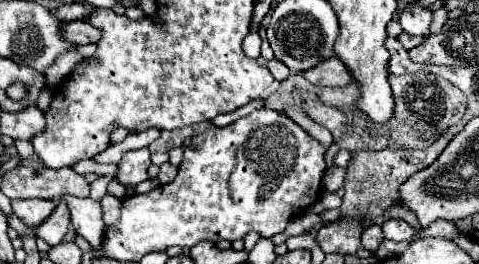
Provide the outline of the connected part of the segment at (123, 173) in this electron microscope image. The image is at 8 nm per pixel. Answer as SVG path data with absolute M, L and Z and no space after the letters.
M138 149L138 151L128 151L122 161L118 163L118 181L126 187L134 187L142 181L148 179L146 169L150 167L150 151L148 149Z

